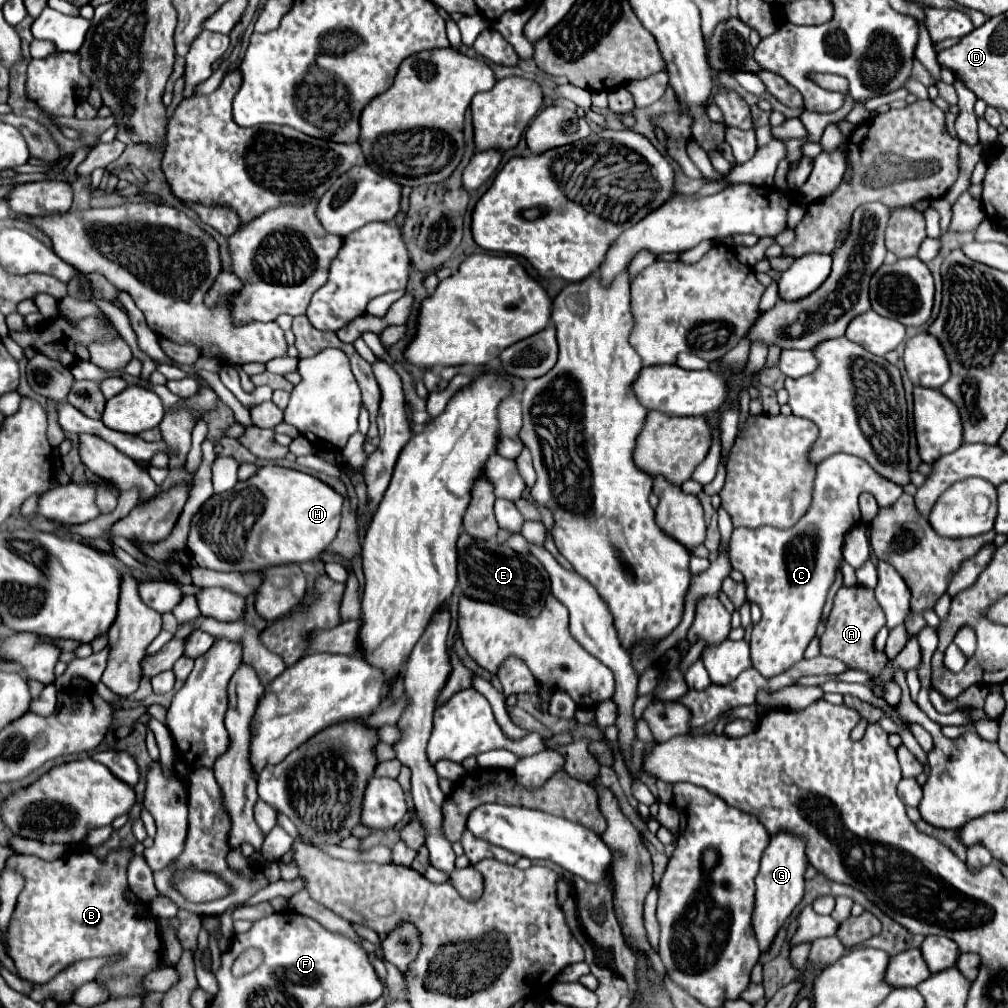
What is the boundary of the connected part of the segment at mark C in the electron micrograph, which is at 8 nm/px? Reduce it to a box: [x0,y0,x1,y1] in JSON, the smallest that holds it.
[730,453,902,677]

